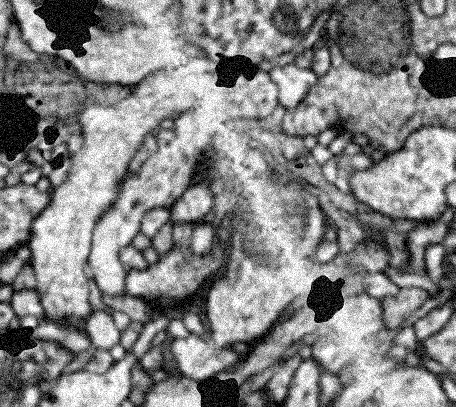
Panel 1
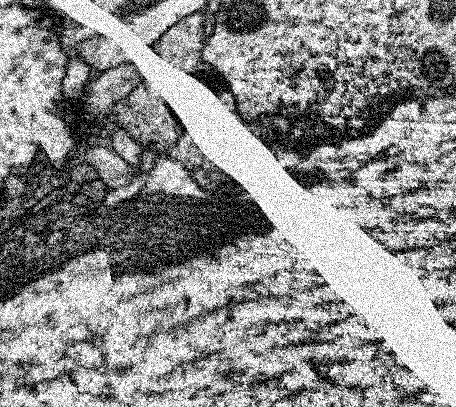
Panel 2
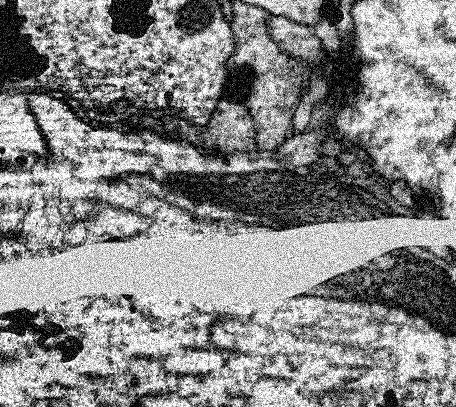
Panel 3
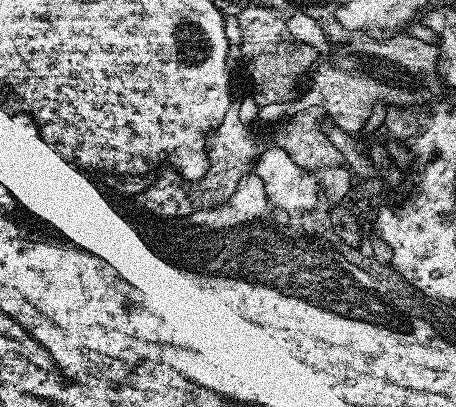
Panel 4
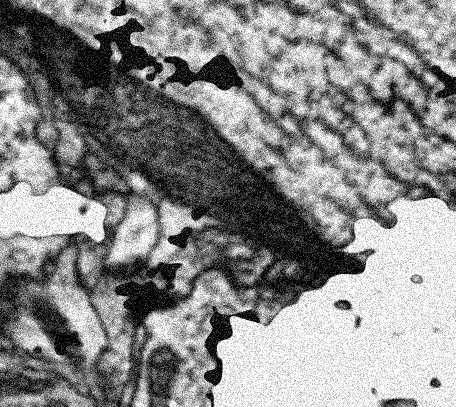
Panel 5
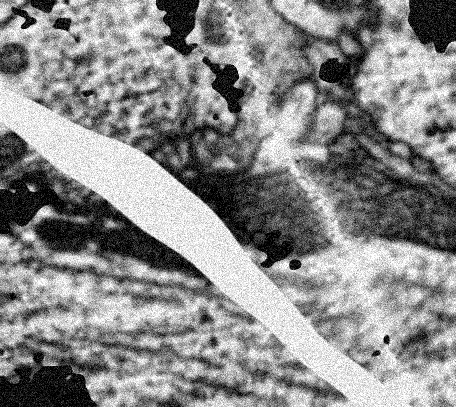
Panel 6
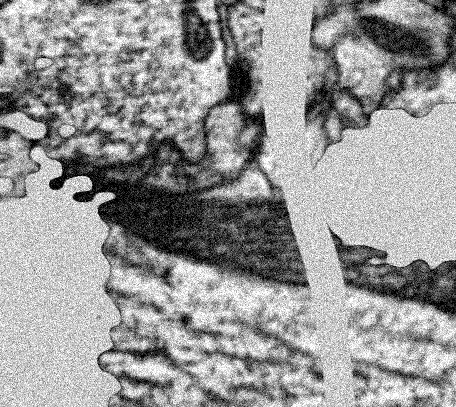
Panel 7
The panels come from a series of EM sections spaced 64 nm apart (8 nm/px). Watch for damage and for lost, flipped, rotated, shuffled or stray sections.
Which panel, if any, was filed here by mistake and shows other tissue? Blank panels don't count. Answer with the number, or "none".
1

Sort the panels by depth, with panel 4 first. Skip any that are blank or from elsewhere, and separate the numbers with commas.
4, 7, 5, 6, 2, 3

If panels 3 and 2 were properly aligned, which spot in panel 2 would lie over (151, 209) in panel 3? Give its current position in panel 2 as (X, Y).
(275, 244)

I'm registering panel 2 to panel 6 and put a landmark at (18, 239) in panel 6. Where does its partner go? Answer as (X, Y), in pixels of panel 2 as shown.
(409, 161)

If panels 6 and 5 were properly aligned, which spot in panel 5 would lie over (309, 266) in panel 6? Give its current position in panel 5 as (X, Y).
(198, 104)

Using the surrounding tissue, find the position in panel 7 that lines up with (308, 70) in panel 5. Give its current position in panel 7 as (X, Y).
(189, 363)

